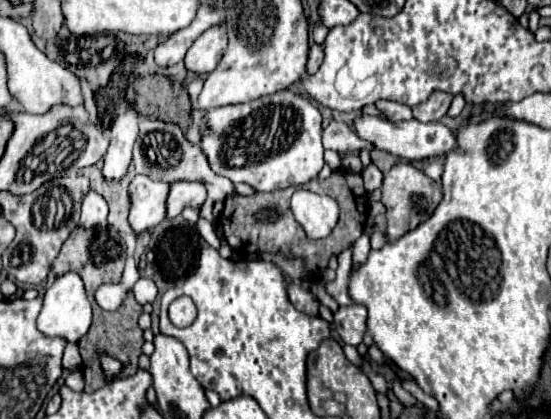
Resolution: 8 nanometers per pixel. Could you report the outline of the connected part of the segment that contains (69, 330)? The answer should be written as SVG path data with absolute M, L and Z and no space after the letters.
M65 273L63 277L55 279L55 283L45 291L43 309L37 317L37 329L45 337L61 337L65 341L77 343L91 325L91 305L87 301L83 281L77 273Z

